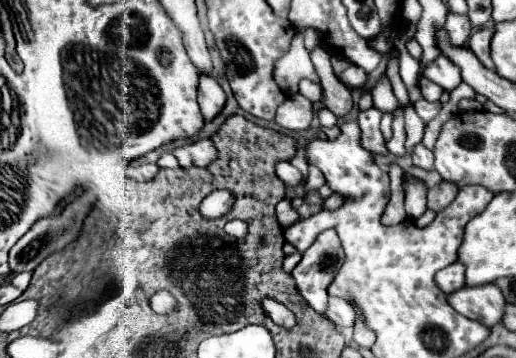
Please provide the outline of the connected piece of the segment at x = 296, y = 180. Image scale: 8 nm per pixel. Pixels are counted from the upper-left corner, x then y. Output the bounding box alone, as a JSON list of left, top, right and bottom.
[275,162,303,188]

